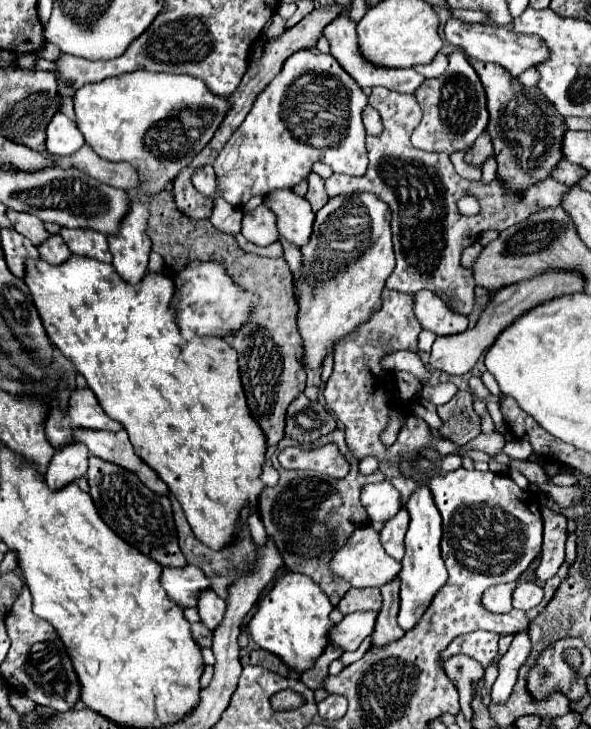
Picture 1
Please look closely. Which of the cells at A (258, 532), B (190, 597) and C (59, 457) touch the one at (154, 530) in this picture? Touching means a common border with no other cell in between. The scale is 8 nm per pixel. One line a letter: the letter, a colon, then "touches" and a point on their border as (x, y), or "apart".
A: apart
B: touches (174, 566)
C: touches (87, 465)

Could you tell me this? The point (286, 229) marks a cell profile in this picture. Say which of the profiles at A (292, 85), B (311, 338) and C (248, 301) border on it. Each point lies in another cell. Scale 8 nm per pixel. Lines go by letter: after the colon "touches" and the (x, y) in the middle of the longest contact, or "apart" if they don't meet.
A: touches (277, 189)
B: touches (311, 232)
C: apart

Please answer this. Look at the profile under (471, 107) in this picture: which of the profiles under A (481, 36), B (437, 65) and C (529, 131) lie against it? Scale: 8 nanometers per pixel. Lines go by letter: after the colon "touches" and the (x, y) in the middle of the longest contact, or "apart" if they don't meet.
A: touches (463, 52)
B: touches (443, 73)
C: touches (483, 88)

